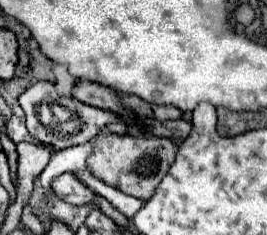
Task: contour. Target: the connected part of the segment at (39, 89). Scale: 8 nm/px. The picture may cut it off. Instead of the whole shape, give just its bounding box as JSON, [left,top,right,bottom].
[18,81,122,149]

